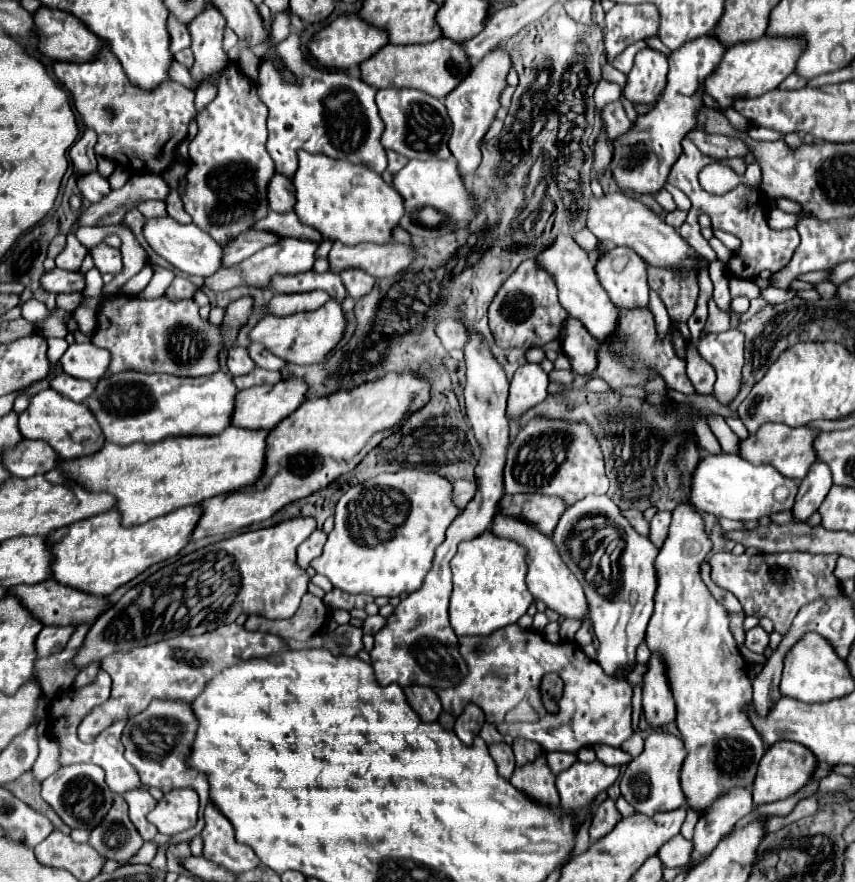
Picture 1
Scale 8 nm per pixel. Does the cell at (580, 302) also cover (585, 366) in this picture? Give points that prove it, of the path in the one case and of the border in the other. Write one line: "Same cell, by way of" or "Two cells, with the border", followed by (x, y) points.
Two cells, with the border (569, 318), (578, 319), (584, 324), (585, 329), (600, 344)

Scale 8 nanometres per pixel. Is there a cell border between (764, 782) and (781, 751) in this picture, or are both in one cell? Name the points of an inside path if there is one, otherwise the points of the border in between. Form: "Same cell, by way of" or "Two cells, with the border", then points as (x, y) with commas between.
Same cell, by way of (765, 783)

